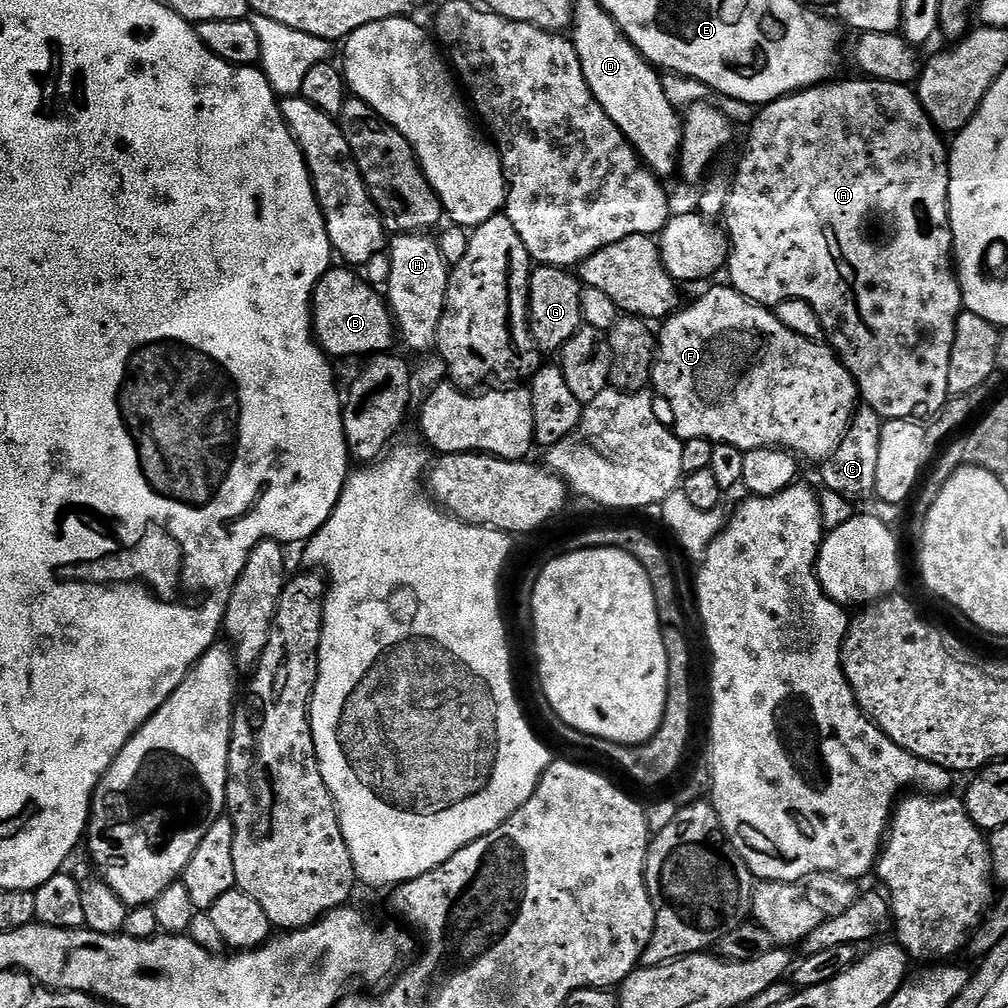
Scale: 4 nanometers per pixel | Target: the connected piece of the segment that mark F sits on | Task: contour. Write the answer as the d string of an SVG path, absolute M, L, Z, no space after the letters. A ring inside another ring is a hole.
M731 286L712 288L683 308L667 317L664 329L659 329L650 381L672 411L676 435L683 441L711 440L713 444L738 446L744 453L759 448L783 449L815 462L828 460L858 407L856 381L831 347L786 330L771 307L755 304Z

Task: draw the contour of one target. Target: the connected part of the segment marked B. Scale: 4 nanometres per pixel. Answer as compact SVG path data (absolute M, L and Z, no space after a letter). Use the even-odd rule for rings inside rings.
M333 266L316 283L312 292L312 335L325 356L348 360L351 356L371 358L388 354L397 347L396 322L387 299L380 296L348 266Z

